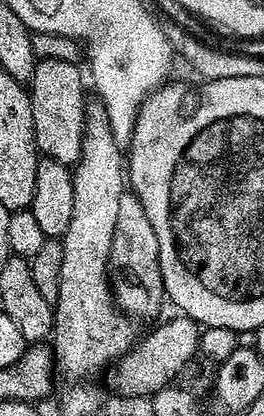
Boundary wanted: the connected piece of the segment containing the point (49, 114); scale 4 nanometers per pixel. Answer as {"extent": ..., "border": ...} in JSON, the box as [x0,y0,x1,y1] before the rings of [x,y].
{"extent":[27,59,87,166],"border":[[[38,59],[33,79],[27,85],[31,98],[31,118],[35,126],[35,142],[37,143],[38,153],[42,157],[57,160],[66,166],[76,164],[77,159],[81,157],[83,134],[85,133],[85,106],[87,103],[85,88],[87,92],[87,84],[83,79],[82,69],[80,72],[77,67],[76,63],[67,60]]]}

